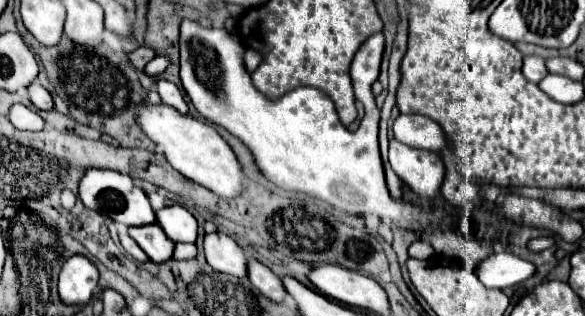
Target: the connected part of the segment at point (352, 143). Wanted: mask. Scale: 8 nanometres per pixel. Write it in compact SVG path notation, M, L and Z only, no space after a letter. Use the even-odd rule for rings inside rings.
M184 19L180 25L180 81L184 91L188 93L190 101L198 109L202 117L206 117L210 123L220 125L228 129L232 135L236 135L240 141L248 145L248 149L254 153L256 163L260 171L280 189L286 191L302 191L306 195L314 195L332 207L344 211L344 213L372 213L380 217L382 221L396 223L398 227L404 229L426 229L432 225L452 225L456 223L460 229L466 229L468 225L462 219L450 219L444 211L436 209L424 209L414 203L404 203L400 199L392 199L388 189L386 189L386 179L384 179L384 169L382 169L382 159L378 153L378 121L380 121L380 111L374 103L372 95L372 83L378 79L378 69L380 69L380 59L382 59L382 49L384 49L384 35L376 33L372 35L356 53L352 61L352 83L354 83L354 93L356 99L364 103L365 115L356 131L348 131L340 119L336 117L336 109L332 105L332 99L312 87L296 87L294 91L288 91L286 95L278 99L268 99L262 95L252 79L250 73L246 71L244 65L244 51L246 47L242 45L240 37L228 33L226 29L214 29L214 27L202 27L198 21Z

